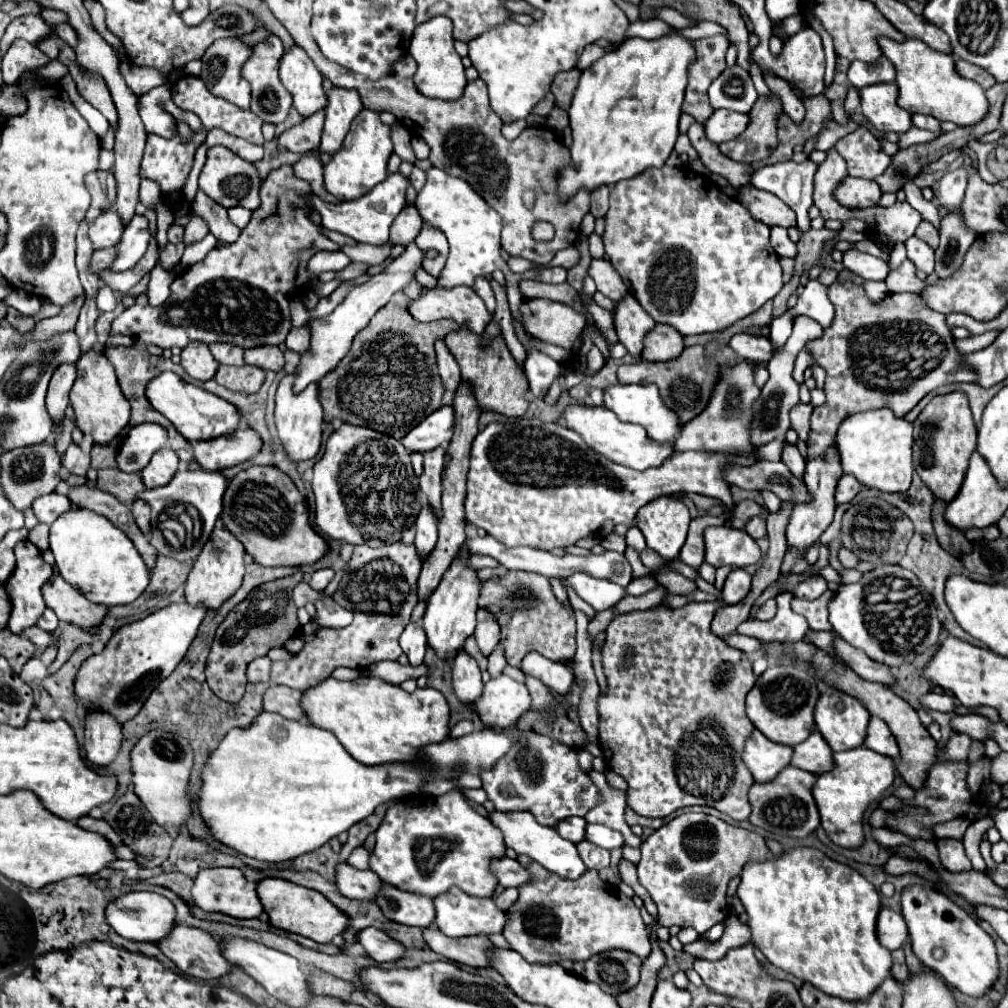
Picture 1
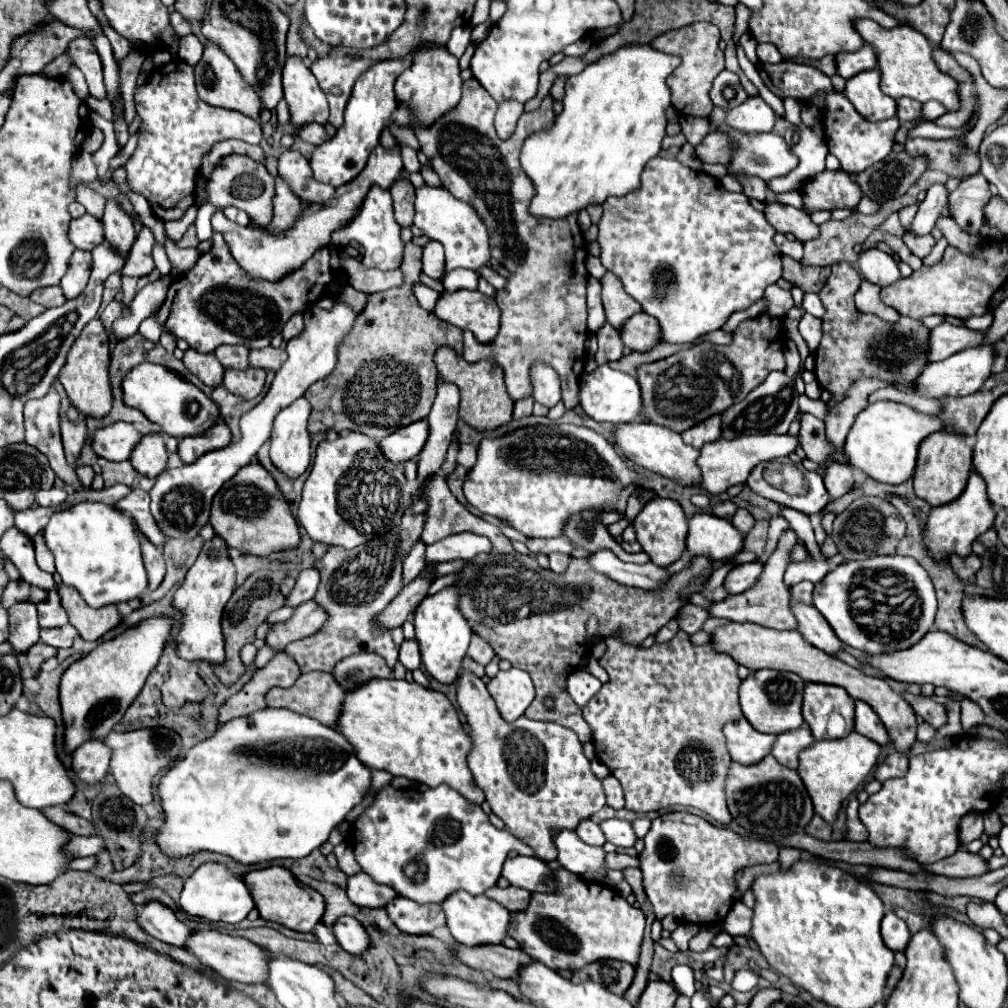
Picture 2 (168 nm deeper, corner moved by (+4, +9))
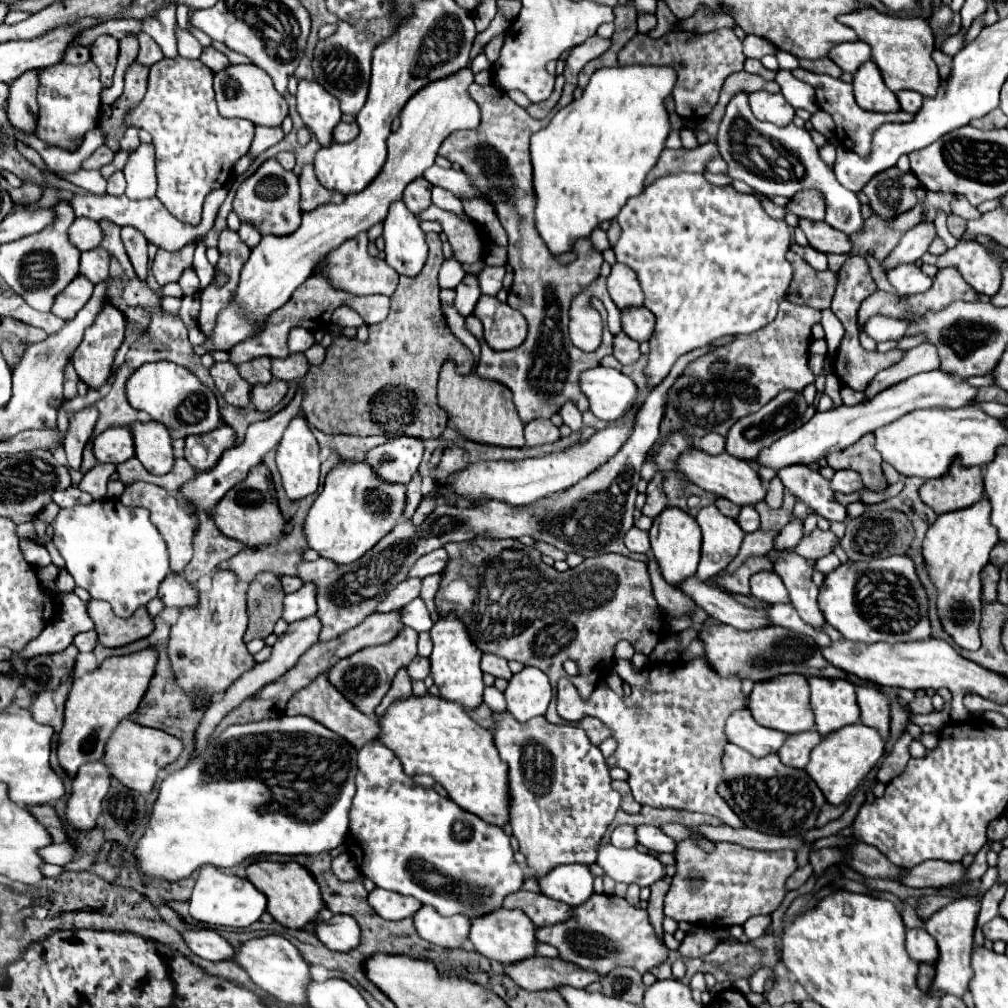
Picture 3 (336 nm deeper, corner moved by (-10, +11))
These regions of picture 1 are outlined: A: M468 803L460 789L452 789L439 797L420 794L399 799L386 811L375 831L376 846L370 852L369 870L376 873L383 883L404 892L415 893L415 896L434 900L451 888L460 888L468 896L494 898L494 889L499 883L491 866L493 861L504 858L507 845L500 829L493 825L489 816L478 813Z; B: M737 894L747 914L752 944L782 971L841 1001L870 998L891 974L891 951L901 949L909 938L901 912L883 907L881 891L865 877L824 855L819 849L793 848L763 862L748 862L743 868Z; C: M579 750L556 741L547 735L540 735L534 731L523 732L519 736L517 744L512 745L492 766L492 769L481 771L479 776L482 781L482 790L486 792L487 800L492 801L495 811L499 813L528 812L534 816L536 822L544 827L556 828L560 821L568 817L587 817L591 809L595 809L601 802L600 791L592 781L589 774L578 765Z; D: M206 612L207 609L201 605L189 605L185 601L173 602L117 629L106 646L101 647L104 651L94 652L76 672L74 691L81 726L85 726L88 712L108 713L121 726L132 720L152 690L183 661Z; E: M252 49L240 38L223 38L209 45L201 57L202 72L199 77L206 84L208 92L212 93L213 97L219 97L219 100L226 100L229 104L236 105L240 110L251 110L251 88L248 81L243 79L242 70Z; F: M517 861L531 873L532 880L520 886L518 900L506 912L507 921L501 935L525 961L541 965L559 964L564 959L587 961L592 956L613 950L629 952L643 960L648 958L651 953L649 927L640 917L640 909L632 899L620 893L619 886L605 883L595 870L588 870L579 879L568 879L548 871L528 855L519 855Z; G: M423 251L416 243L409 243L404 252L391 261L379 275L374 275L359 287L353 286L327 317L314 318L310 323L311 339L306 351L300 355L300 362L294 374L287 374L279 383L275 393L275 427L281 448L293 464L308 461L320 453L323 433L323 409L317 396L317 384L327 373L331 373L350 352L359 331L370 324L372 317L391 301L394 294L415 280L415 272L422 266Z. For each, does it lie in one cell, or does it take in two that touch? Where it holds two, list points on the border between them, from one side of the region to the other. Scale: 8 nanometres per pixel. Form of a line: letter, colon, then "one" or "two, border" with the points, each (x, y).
A: one
B: two, border (883, 908), (877, 916), (876, 936), (878, 941), (890, 952)
C: one
D: one
E: one
F: one
G: two, border (294, 373), (291, 389), (295, 393), (302, 391), (310, 383), (316, 384)

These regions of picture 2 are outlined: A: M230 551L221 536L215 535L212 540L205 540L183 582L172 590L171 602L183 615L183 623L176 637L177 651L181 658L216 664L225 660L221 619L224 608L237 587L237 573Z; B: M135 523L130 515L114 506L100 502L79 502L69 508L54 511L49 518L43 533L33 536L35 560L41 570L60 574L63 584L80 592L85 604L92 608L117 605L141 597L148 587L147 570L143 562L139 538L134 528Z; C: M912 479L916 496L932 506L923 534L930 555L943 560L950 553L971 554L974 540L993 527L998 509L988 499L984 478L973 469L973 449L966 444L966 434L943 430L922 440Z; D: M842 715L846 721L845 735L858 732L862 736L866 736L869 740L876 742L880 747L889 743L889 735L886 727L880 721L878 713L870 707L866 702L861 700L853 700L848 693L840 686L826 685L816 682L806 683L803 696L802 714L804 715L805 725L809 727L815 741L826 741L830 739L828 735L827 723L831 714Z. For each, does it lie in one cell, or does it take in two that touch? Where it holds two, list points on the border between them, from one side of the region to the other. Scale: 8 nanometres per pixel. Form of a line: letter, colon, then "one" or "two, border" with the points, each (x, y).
A: one
B: two, border (43, 533), (44, 543), (52, 554), (55, 570)
C: two, border (973, 469), (966, 480), (965, 486), (954, 499), (942, 505), (932, 507)
D: two, border (855, 700), (854, 715), (854, 730)

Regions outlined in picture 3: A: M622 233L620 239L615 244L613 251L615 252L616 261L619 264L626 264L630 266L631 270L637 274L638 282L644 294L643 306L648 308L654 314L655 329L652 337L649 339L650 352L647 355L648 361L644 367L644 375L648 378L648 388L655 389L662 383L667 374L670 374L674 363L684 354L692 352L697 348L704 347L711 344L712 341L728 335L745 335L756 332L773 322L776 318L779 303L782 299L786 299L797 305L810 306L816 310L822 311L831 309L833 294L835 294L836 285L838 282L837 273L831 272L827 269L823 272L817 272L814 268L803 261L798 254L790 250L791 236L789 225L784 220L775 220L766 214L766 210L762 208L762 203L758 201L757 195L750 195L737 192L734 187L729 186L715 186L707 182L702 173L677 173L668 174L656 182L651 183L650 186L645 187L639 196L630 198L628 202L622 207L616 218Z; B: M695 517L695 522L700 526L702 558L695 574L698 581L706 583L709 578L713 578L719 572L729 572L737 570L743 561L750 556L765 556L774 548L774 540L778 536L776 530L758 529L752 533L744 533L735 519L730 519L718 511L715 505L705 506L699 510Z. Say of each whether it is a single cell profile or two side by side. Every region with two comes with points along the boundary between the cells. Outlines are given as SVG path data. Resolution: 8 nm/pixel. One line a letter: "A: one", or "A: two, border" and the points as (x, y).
A: two, border (789, 249), (785, 257), (792, 267), (792, 276), (788, 288), (783, 295), (784, 298)
B: two, border (745, 533), (737, 553), (725, 570)

